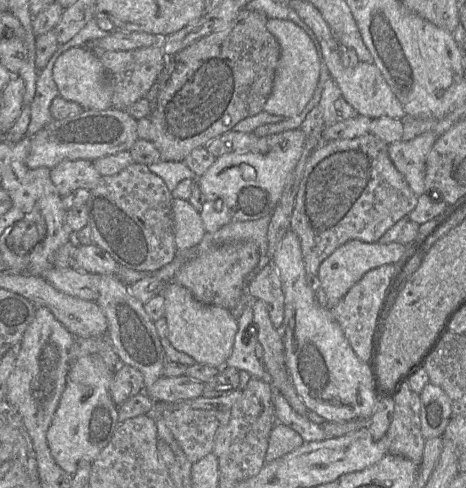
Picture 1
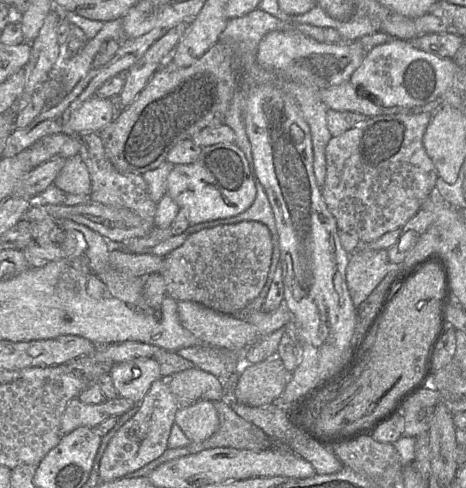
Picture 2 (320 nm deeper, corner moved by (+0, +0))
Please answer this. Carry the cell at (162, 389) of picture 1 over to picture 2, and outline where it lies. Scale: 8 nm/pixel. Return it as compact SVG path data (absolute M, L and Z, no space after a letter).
M154 357L137 358L114 364L110 373L119 397L141 403L152 384L162 378Z

